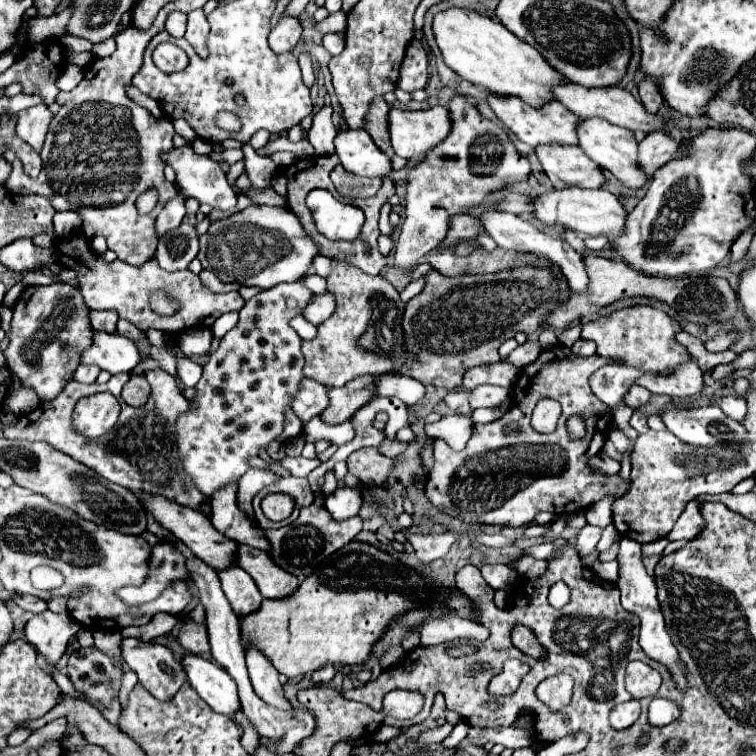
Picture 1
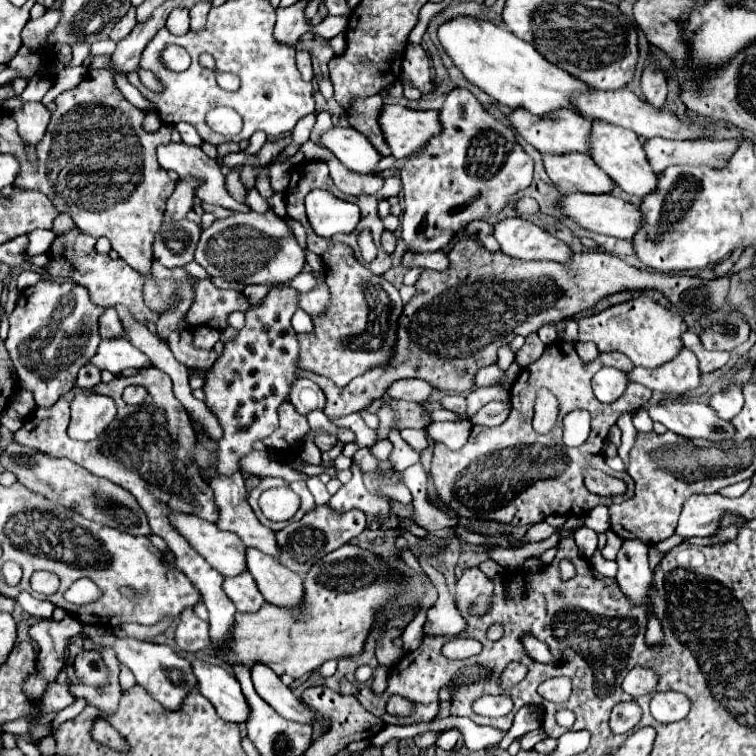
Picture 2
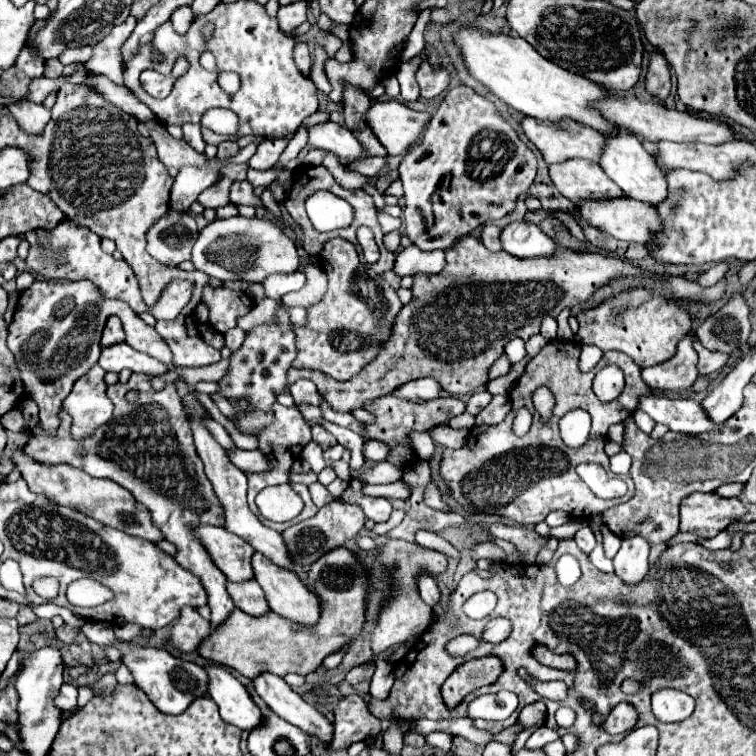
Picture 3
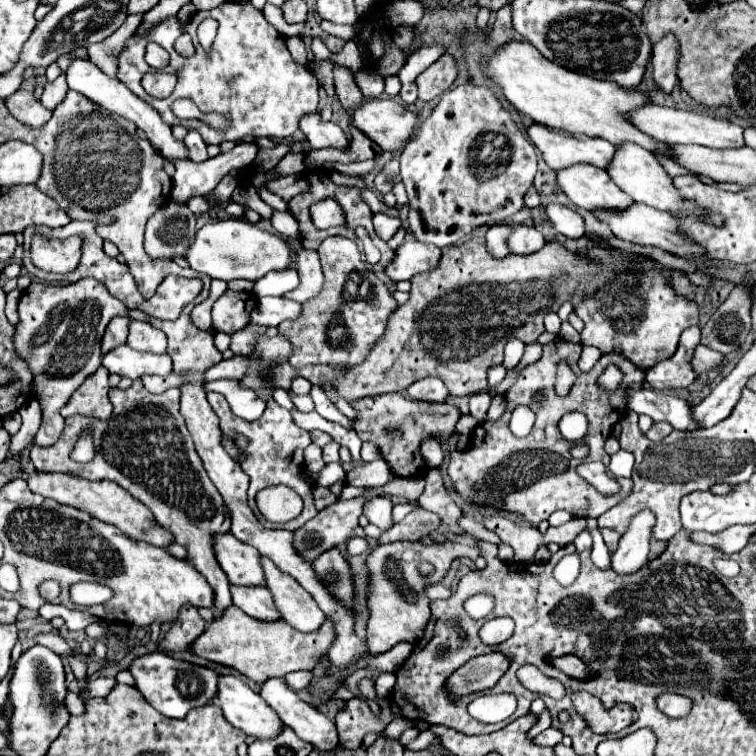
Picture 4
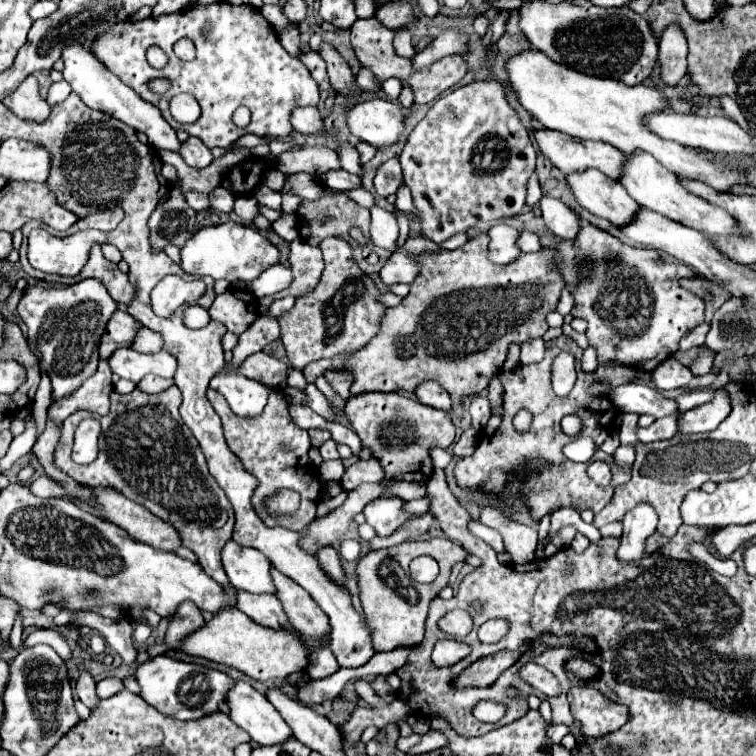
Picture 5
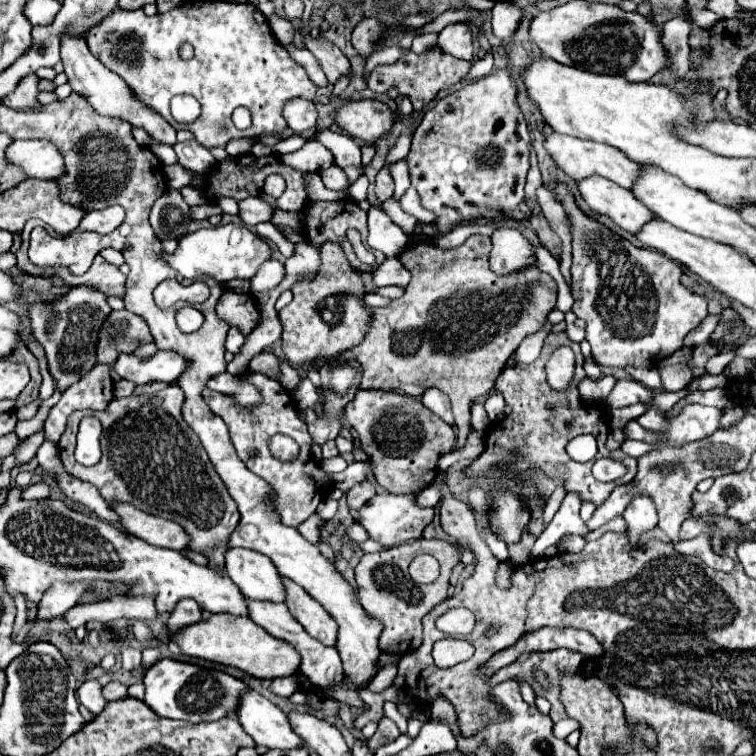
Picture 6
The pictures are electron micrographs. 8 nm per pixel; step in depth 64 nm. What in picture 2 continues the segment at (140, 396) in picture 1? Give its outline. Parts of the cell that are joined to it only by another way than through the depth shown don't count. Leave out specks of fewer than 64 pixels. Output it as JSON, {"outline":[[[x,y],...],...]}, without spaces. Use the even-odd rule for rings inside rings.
{"outline":[[[128,386],[124,390],[124,402],[126,404],[142,404],[144,396],[148,396],[148,390],[144,386]]]}

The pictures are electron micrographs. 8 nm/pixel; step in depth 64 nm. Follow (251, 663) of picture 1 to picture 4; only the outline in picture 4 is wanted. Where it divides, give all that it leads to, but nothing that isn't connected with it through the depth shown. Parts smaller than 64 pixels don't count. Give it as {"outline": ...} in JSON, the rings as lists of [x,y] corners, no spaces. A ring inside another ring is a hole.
{"outline":[[[268,678],[266,682],[262,682],[260,696],[262,696],[264,702],[280,716],[280,720],[282,720],[286,726],[290,726],[302,740],[314,744],[314,746],[320,748],[320,750],[332,750],[332,748],[336,748],[336,744],[338,744],[338,734],[336,734],[334,722],[332,722],[326,714],[322,714],[320,710],[316,710],[314,706],[310,706],[308,702],[300,700],[298,694],[288,688],[288,684],[284,682],[284,678]]]}

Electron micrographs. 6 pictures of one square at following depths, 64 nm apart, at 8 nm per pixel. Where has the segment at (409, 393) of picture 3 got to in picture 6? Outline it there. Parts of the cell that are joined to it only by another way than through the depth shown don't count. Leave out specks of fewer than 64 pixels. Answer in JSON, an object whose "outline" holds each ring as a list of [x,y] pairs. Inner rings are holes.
{"outline":[[[428,388],[428,390],[420,396],[420,402],[422,402],[428,410],[432,410],[434,414],[438,414],[444,422],[454,424],[452,410],[450,410],[450,400],[448,400],[448,396],[446,396],[442,390],[438,390],[438,388]]]}

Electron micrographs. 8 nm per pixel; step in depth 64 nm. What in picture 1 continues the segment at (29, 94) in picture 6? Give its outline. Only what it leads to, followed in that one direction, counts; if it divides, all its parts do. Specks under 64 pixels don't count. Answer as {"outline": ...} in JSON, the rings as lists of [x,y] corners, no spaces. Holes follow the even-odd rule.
{"outline":[[[44,104],[26,108],[26,110],[18,112],[16,134],[24,142],[28,142],[36,152],[40,152],[40,148],[44,146],[44,140],[46,140],[50,120],[52,120],[52,114]]]}

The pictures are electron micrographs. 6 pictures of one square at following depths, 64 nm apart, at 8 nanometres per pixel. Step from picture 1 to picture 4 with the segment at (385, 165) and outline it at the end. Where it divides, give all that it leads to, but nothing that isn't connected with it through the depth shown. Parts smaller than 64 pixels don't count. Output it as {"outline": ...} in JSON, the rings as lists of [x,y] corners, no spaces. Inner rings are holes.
{"outline":[[[316,114],[304,116],[300,120],[300,130],[304,132],[312,150],[316,150],[316,148],[348,150],[350,148],[350,140],[348,140],[346,132],[334,122],[322,122],[320,118],[316,118]]]}

